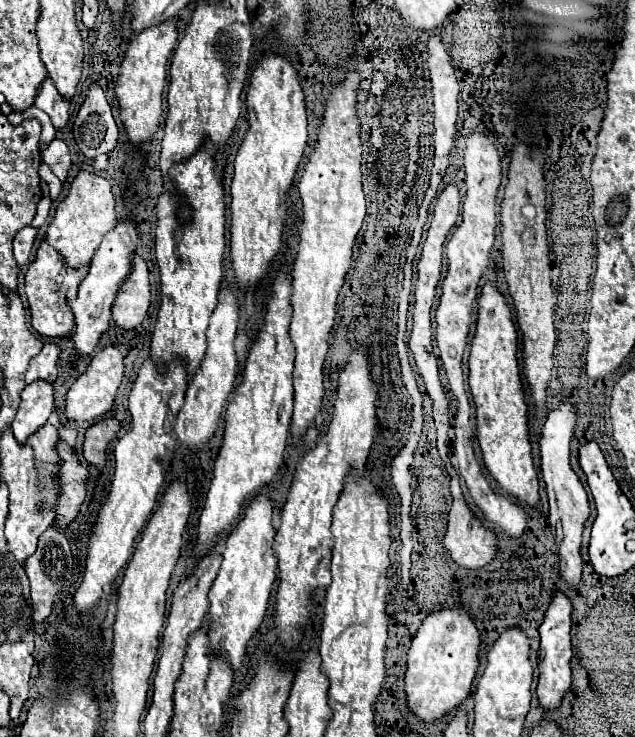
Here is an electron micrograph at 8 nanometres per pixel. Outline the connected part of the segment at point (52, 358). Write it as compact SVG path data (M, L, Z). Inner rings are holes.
M45 343L41 353L33 357L29 363L29 369L25 373L25 383L33 383L37 379L53 383L57 379L57 359L59 359L59 349L53 343Z

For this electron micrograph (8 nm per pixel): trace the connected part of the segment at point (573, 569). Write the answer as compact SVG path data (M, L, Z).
M555 399L553 407L547 413L547 419L541 429L541 473L547 485L547 495L549 495L549 525L559 541L559 555L561 555L561 577L569 585L577 585L581 581L581 533L583 533L583 523L589 517L589 501L587 501L587 491L583 489L577 473L573 471L569 457L571 457L571 439L573 439L573 429L577 423L577 409L565 401L565 399Z

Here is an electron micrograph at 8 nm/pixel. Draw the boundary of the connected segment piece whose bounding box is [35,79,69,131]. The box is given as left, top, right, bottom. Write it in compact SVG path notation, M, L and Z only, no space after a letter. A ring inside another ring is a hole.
M47 79L41 85L41 91L35 99L35 107L39 107L41 111L45 111L51 117L53 127L59 131L67 125L69 121L69 103L57 93L57 89L53 87L53 81Z

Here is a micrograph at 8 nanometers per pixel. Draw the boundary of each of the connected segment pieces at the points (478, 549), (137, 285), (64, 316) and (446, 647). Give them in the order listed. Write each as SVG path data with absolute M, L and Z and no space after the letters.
M445 459L449 469L449 477L453 481L453 509L449 511L449 521L453 521L453 555L451 557L459 567L479 569L495 559L499 553L497 535L487 531L481 521L469 509L461 485L459 475L449 459Z
M141 257L133 259L133 269L127 281L121 285L113 307L111 319L125 331L131 331L143 323L149 309L149 279L147 279L147 265Z
M47 241L41 243L35 261L29 265L29 271L25 275L25 295L29 301L31 311L31 325L33 329L43 337L69 337L73 333L73 313L67 305L67 301L73 301L77 297L77 287L83 281L85 273L89 269L69 269L65 267L61 255L53 251L53 247L47 245Z
M441 609L437 613L431 613L419 627L419 637L413 639L413 645L409 649L407 659L407 675L405 675L405 691L407 691L407 703L411 711L421 721L435 721L443 717L445 713L453 711L457 705L465 701L465 697L471 691L473 677L477 673L477 653L481 647L481 635L477 631L475 621L471 619L467 609Z

